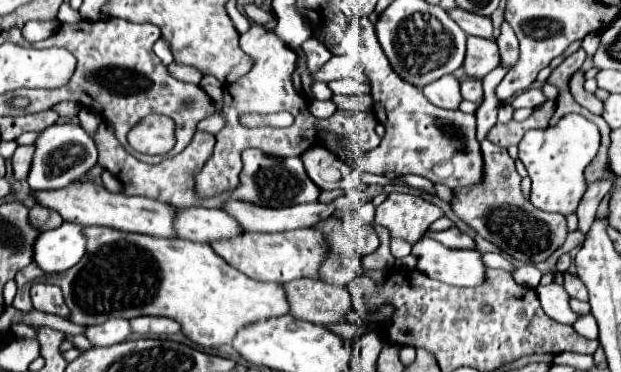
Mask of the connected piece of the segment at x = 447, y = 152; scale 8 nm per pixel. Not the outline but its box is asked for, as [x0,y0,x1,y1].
[320,17,484,189]

